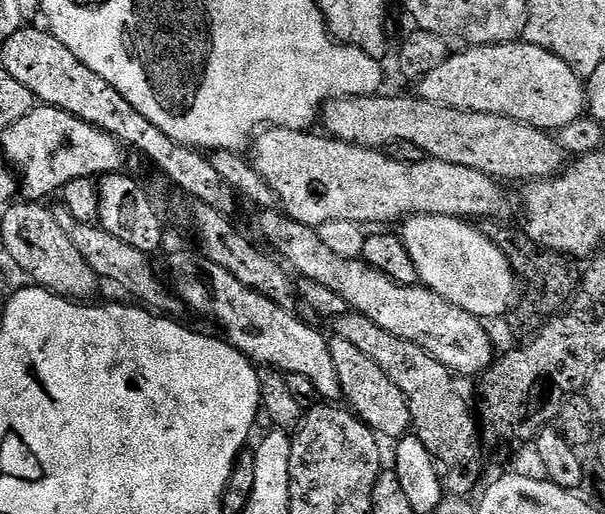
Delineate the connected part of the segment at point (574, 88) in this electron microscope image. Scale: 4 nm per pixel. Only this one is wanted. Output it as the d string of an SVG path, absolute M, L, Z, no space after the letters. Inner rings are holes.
M522 41L455 52L417 85L417 96L428 103L469 113L500 115L547 131L568 127L587 112L587 86L580 74L544 47Z

